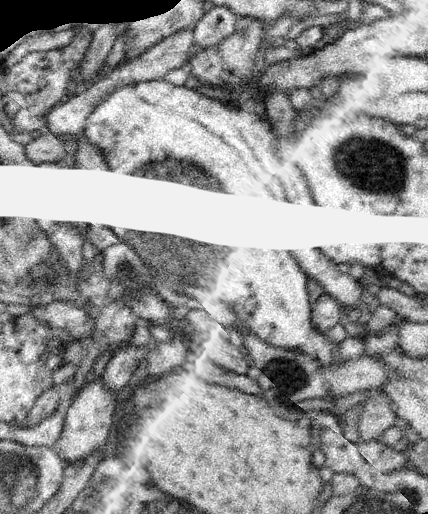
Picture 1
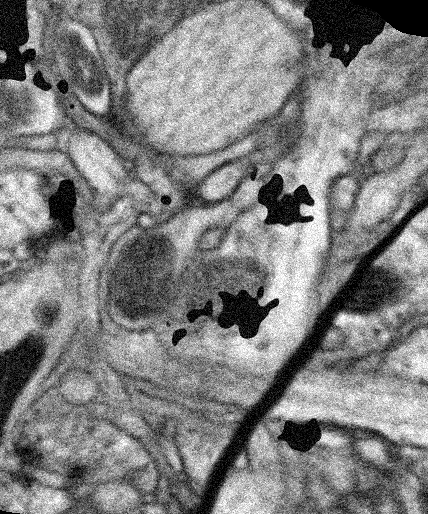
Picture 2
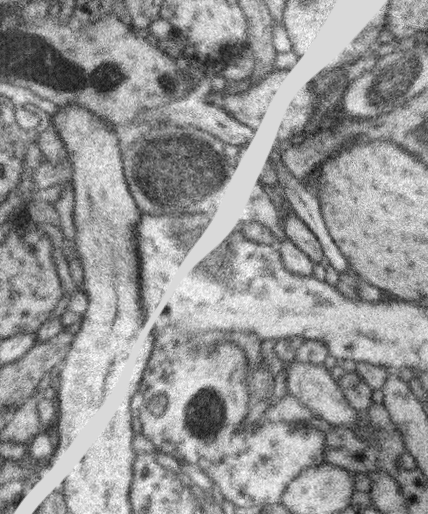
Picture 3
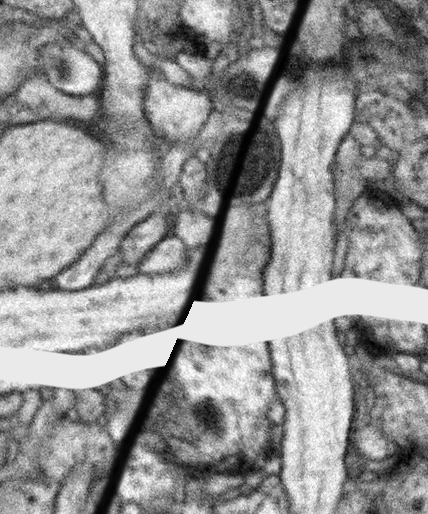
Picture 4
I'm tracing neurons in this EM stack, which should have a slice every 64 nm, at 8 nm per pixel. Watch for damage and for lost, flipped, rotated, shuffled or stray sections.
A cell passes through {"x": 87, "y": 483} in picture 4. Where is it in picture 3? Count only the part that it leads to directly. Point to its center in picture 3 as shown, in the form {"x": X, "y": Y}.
{"x": 385, "y": 494}

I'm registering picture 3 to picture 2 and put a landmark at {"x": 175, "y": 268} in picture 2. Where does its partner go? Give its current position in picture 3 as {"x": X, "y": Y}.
{"x": 201, "y": 201}

